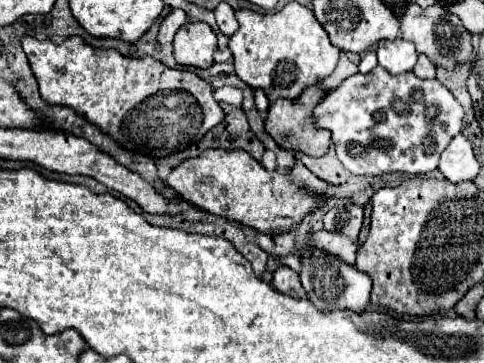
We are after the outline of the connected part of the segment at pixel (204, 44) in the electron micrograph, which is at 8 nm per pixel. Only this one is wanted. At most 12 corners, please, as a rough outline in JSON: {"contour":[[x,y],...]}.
{"contour":[[186,22],[174,38],[178,64],[210,68],[216,34]]}

